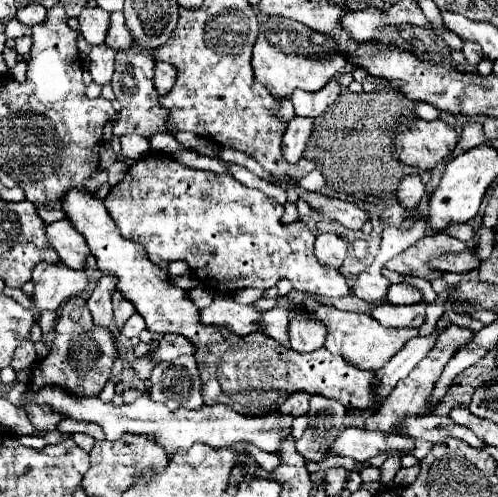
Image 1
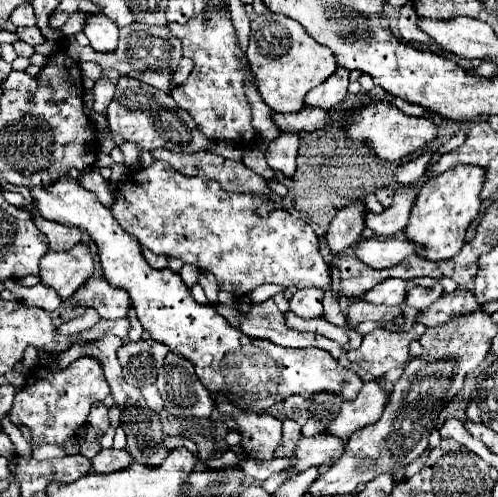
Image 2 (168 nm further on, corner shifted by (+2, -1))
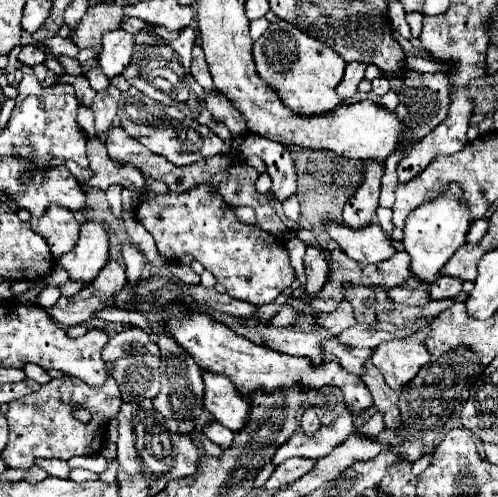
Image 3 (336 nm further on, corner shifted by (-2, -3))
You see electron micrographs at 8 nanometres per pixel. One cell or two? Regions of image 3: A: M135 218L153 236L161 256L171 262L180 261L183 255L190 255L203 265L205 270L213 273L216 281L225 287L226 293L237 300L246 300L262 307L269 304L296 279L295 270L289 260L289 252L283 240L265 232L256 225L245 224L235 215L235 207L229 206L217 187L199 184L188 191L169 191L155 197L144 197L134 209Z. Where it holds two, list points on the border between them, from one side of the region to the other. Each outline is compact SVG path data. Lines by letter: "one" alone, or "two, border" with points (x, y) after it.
A: one

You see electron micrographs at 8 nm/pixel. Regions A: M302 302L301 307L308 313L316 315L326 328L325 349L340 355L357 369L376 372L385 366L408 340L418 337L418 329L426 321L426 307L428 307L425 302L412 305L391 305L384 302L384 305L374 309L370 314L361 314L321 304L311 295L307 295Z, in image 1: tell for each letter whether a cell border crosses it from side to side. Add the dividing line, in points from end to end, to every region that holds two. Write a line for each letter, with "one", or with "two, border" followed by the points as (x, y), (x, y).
A: two, border (370, 315), (384, 326), (405, 326), (417, 329)

